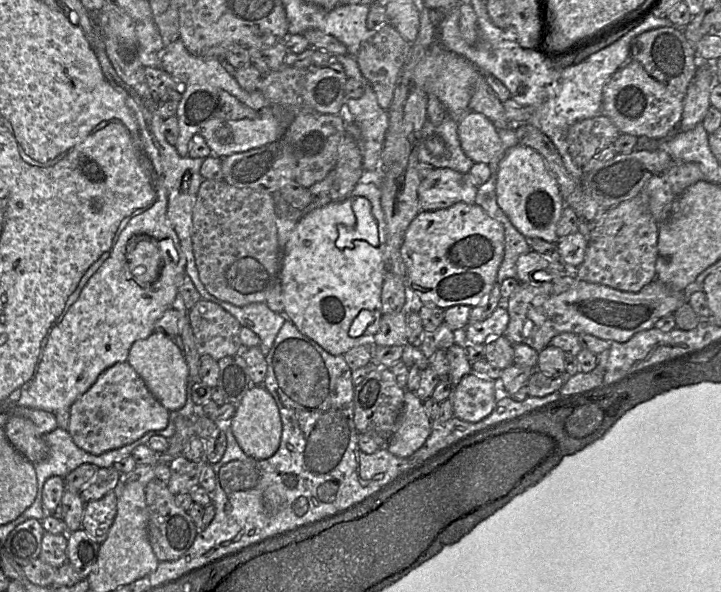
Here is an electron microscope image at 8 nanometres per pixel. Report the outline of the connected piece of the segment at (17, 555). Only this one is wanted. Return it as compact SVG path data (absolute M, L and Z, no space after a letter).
M30 518L8 535L4 549L13 561L23 567L39 558L44 534L41 521Z

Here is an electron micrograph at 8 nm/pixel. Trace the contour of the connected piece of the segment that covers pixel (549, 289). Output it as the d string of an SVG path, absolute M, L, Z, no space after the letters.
M574 275L550 276L546 281L520 283L511 296L503 302L509 314L504 336L512 344L526 344L540 352L550 345L553 337L564 332L589 334L606 341L624 343L634 334L649 330L663 316L673 314L684 302L685 291L676 291L669 285L654 279L638 292L621 291L609 286L577 279Z

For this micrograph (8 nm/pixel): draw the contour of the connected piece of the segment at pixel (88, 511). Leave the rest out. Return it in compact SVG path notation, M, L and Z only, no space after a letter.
M114 490L99 500L85 503L82 528L100 545L106 540L117 514L117 496Z

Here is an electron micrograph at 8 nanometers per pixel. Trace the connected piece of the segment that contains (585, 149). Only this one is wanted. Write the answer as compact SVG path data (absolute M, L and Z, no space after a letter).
M603 114L578 121L567 131L569 154L577 166L583 167L602 149L613 144L620 134L612 121Z

